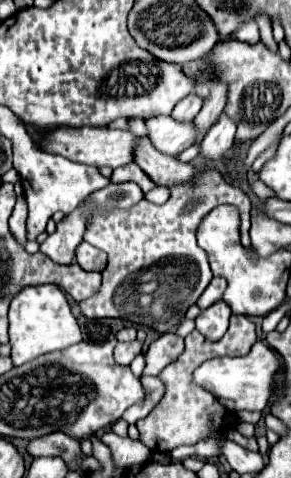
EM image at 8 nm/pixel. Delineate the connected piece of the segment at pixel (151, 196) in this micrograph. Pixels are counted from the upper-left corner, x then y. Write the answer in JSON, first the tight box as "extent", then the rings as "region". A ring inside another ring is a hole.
{"extent":[145,186,171,204],"region":[[[157,186],[157,188],[153,188],[151,192],[145,194],[145,200],[155,202],[155,204],[165,204],[169,200],[169,194],[171,194],[169,190],[165,190],[163,186]]]}

